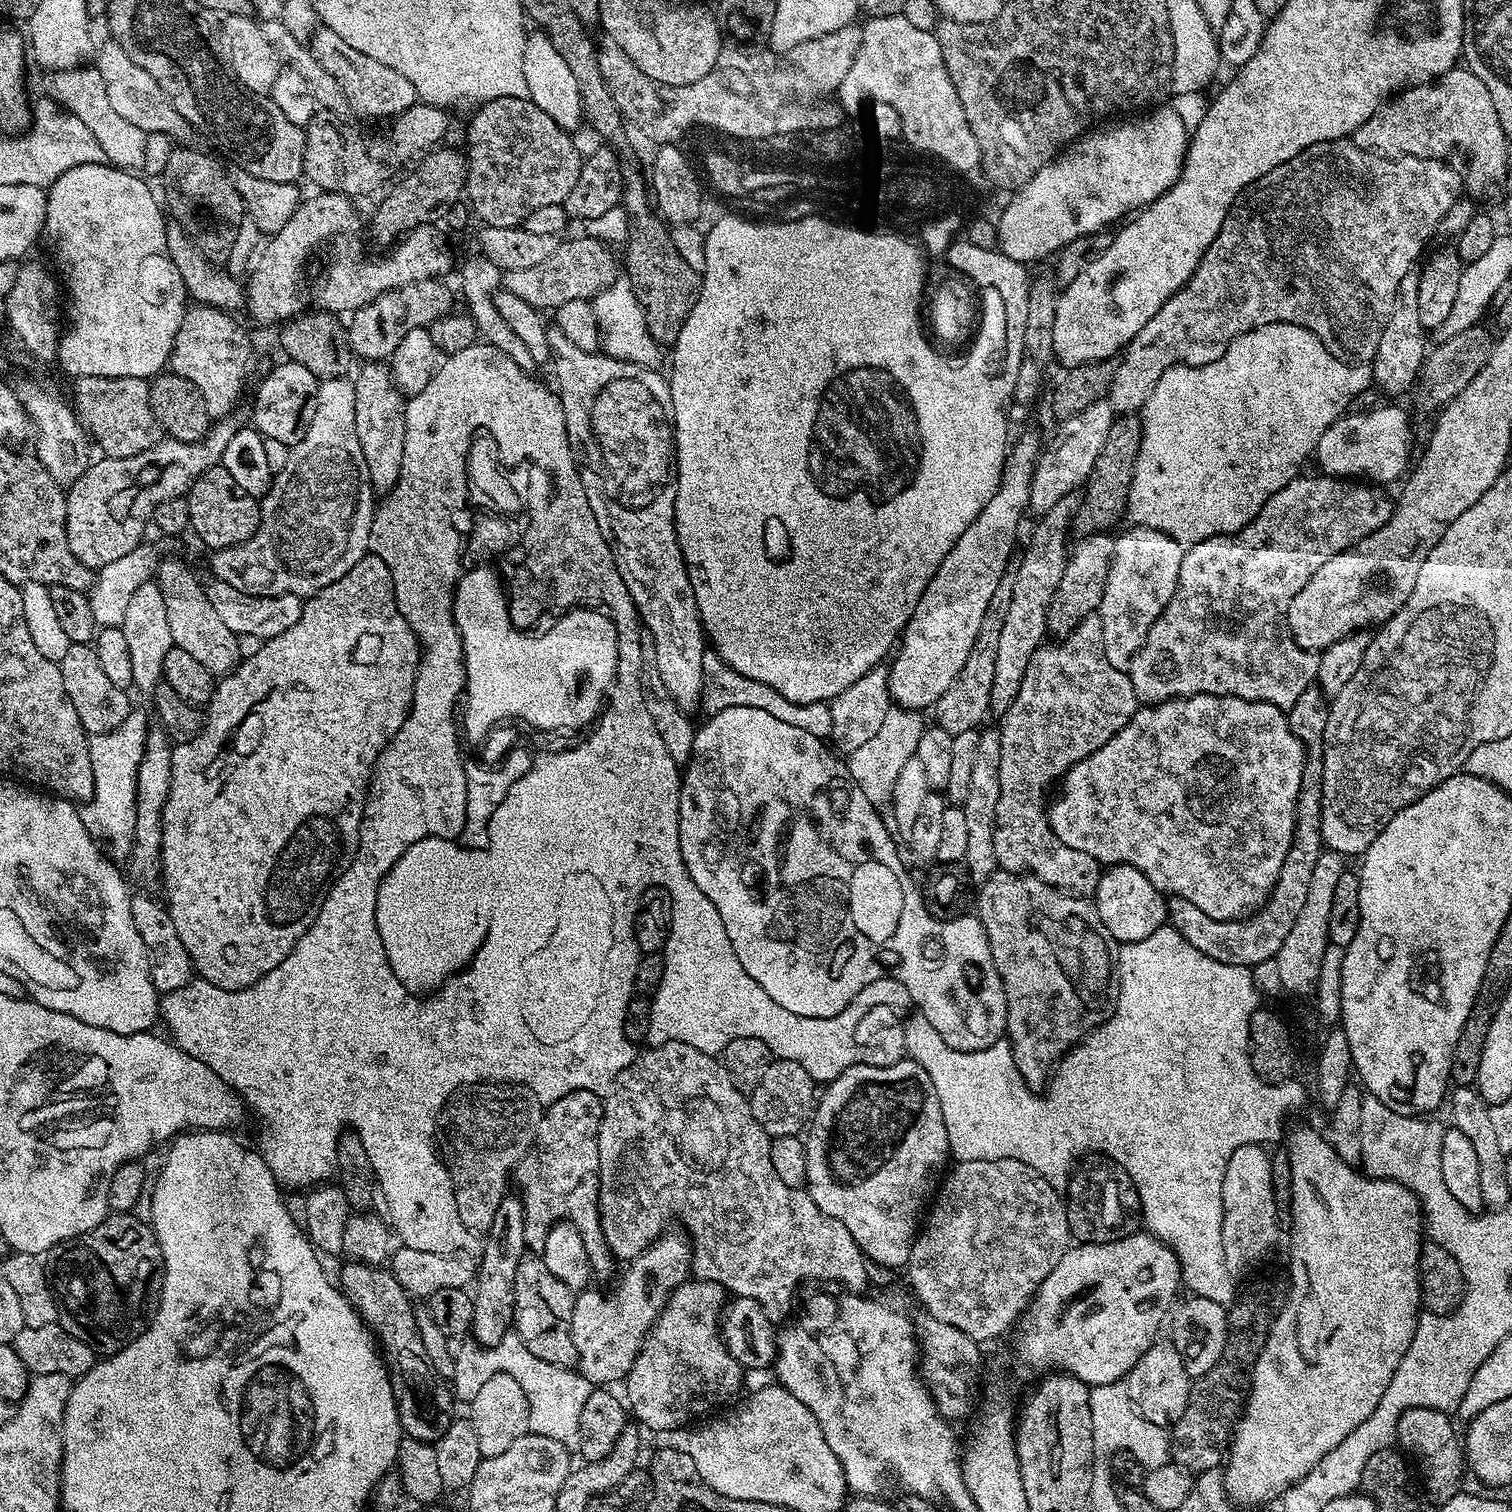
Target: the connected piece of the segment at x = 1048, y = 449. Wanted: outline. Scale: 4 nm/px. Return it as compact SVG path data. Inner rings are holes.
M1107 399L1094 402L1094 406L1086 406L1086 410L1082 410L1082 414L1074 414L1074 418L1066 418L1059 421L1056 433L1052 436L1052 441L1047 441L1046 447L1041 451L1040 459L1036 462L1036 470L1032 475L1030 484L1030 498L1028 499L1028 507L1036 514L1048 512L1052 506L1057 505L1062 498L1075 493L1077 490L1083 489L1088 483L1088 475L1094 470L1094 462L1098 459L1098 450L1102 450L1102 442L1106 442L1106 434L1110 430L1114 419L1112 407Z

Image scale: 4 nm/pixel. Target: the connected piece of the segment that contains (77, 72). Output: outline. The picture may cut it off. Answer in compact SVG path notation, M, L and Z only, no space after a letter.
M94 66L67 68L49 75L47 95L55 100L65 112L73 112L82 123L90 129L90 134L98 138L98 146L102 146L105 161L114 168L140 170L144 164L144 155L148 152L149 137L138 126L126 122L110 106L110 98L106 95L106 82L102 82L102 74Z

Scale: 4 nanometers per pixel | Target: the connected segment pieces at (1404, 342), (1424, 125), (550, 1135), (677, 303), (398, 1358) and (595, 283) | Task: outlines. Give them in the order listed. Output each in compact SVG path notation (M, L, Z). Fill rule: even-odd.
M1413 270L1406 274L1406 278L1402 278L1402 282L1398 282L1398 290L1394 294L1394 310L1390 310L1390 318L1382 330L1378 350L1370 361L1375 387L1377 389L1380 387L1388 396L1400 396L1411 384L1413 387L1424 364L1426 329L1422 326L1422 322L1418 322L1419 277L1419 271Z
M1457 66L1442 74L1437 80L1429 84L1417 84L1415 88L1405 88L1395 96L1384 101L1358 130L1354 130L1350 137L1354 146L1367 152L1377 152L1379 156L1421 156L1427 160L1448 158L1457 148L1468 155L1468 169L1463 169L1462 184L1467 195L1472 198L1481 196L1484 200L1499 197L1505 191L1504 175L1508 172L1508 152L1504 131L1498 122L1498 110L1494 110L1494 102L1490 98L1490 90L1470 71L1467 66Z
M574 1090L570 1094L566 1094L562 1098L558 1098L553 1104L547 1105L543 1109L540 1121L536 1127L536 1137L532 1145L528 1147L528 1153L520 1159L520 1163L514 1169L514 1184L516 1182L518 1195L522 1202L522 1210L524 1211L524 1247L533 1253L543 1253L544 1243L546 1242L546 1234L558 1223L572 1224L578 1230L578 1234L582 1234L582 1242L586 1246L586 1254L588 1261L592 1263L592 1271L597 1277L604 1276L611 1270L614 1265L614 1257L608 1250L608 1243L604 1237L604 1231L600 1225L600 1163L598 1162L598 1134L600 1133L600 1123L602 1122L602 1114L604 1113L604 1105L601 1097L597 1093L590 1090Z
M632 162L623 165L622 207L628 211L630 217L630 227L626 237L626 245L628 244L626 279L631 282L634 294L642 306L642 314L646 318L646 326L652 337L662 346L671 346L676 343L678 334L682 334L682 326L686 318L690 318L690 310L694 310L694 302L698 302L702 276L675 248L669 225L654 211L649 181L645 173L643 176L635 166L637 165Z
M344 1262L341 1266L338 1287L360 1316L360 1321L372 1333L388 1366L388 1378L392 1383L392 1394L396 1399L403 1435L427 1442L440 1440L454 1419L454 1397L443 1379L432 1374L424 1376L426 1364L422 1359L422 1338L416 1325L416 1313L409 1304L411 1301L408 1293L387 1267L355 1262Z
M586 234L557 243L556 248L544 262L525 270L512 270L501 275L501 285L524 302L541 310L554 310L568 301L593 299L602 289L619 279L618 262L605 241Z

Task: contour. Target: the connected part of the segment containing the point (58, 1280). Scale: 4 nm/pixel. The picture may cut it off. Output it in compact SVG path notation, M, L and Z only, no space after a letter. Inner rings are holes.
M109 1214L104 1217L104 1220L98 1226L86 1230L86 1234L76 1236L73 1240L64 1240L61 1244L55 1244L43 1257L44 1272L48 1275L48 1285L52 1287L52 1293L56 1299L58 1323L73 1335L78 1342L84 1342L100 1358L112 1356L115 1352L123 1350L130 1342L138 1339L148 1329L148 1324L152 1321L152 1313L155 1312L156 1304L160 1301L160 1283L164 1277L162 1250L158 1246L156 1236L152 1233L151 1227L143 1219L141 1220L136 1217L136 1214Z

